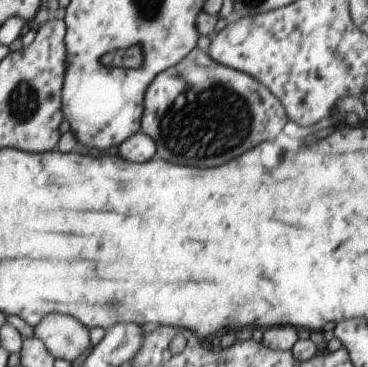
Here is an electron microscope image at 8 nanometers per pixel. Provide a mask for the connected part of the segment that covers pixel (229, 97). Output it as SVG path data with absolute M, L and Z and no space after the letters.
M199 48L192 49L183 60L172 65L173 69L164 69L161 77L149 85L145 95L145 117L140 119L140 131L149 133L155 141L155 151L163 161L173 161L179 165L197 165L197 167L217 167L229 159L239 157L243 151L255 147L257 143L275 137L287 123L283 103L273 97L268 86L243 73L231 69L207 57Z

